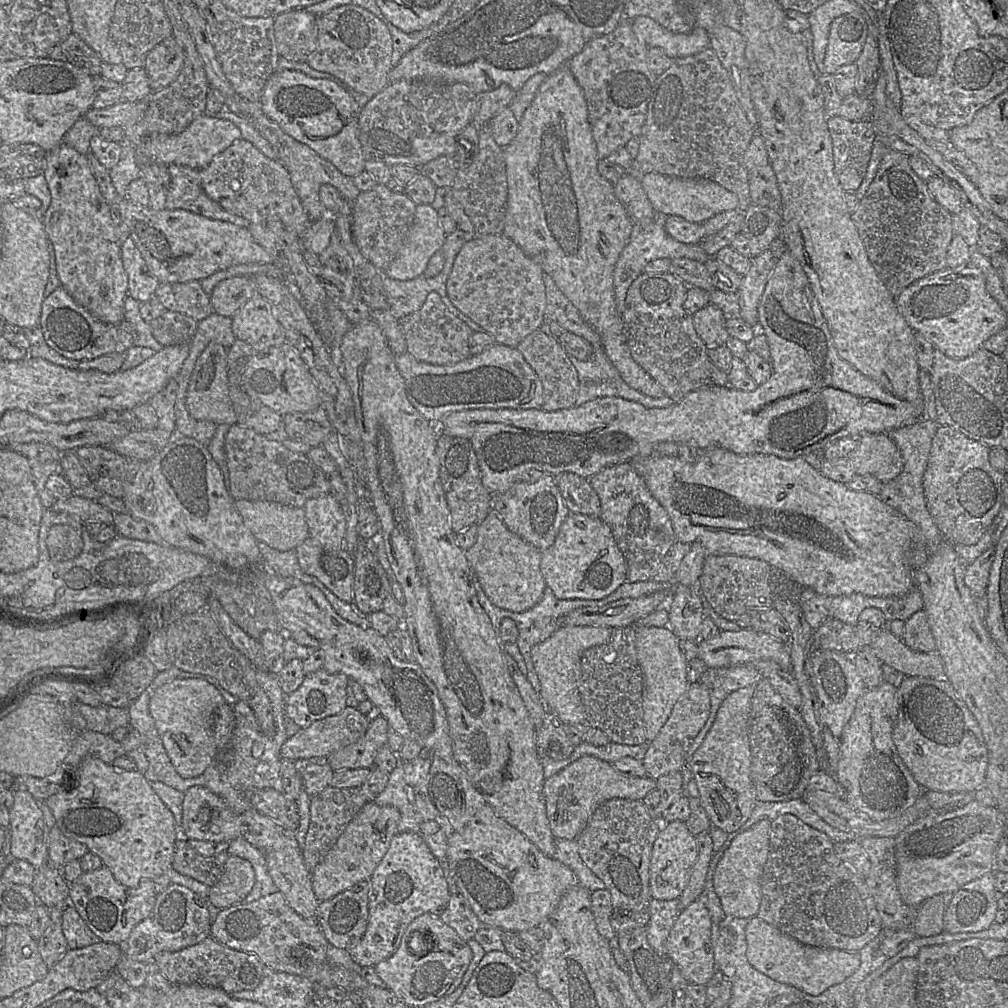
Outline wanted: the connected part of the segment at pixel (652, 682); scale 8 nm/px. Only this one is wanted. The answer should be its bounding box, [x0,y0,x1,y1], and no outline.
[636,627,688,742]

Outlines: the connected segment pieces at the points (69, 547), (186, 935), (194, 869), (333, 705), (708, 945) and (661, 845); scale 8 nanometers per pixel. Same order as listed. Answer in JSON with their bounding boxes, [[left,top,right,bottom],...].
[[46,513,84,562],[124,884,211,963],[172,836,229,887],[285,668,349,728],[664,900,716,985],[650,821,698,900]]

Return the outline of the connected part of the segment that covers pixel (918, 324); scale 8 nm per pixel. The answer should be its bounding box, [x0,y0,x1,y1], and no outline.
[896,267,1007,359]

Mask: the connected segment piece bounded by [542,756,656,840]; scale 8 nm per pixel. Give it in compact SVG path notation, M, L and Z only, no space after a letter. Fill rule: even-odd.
M584 756L545 779L542 794L551 832L556 840L577 839L586 828L594 812L614 798L644 799L656 789L656 780L650 777L629 777L617 772L611 763L593 756Z

